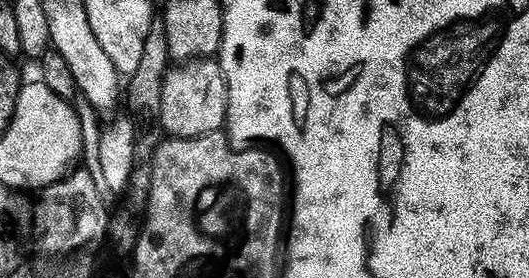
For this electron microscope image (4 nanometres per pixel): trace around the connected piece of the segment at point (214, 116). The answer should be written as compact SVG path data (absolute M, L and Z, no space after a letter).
M217 58L191 59L167 70L160 93L160 121L163 132L175 139L207 135L226 121L226 82Z

